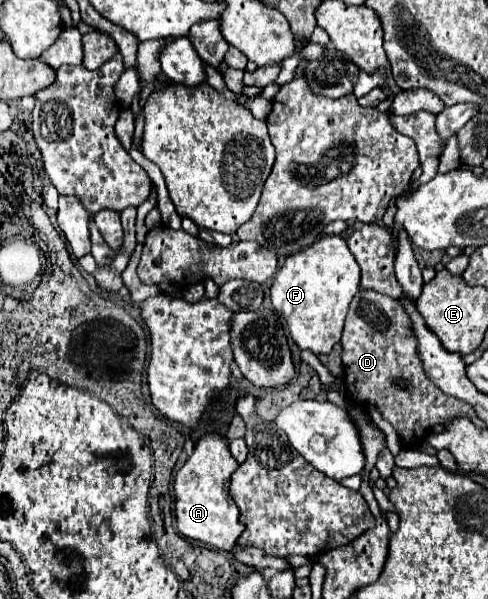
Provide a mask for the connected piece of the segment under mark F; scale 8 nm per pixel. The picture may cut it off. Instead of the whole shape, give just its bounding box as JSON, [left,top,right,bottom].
[269,235,361,355]

